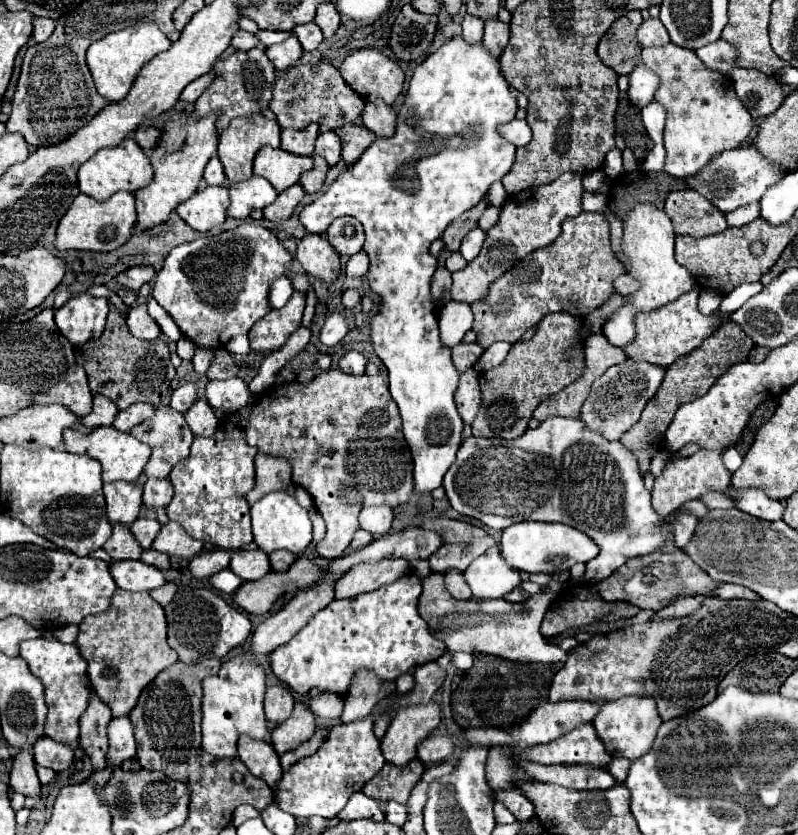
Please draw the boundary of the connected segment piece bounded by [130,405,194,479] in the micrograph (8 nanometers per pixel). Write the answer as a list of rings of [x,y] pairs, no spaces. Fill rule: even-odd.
[[[170,405],[158,407],[154,419],[148,419],[146,423],[140,423],[138,427],[134,427],[134,429],[130,431],[130,435],[134,435],[136,439],[140,439],[142,443],[150,445],[150,449],[152,449],[152,457],[150,457],[150,461],[146,463],[144,473],[142,473],[146,479],[148,479],[148,477],[156,477],[156,479],[168,477],[168,473],[172,471],[172,467],[174,467],[176,463],[180,463],[182,459],[186,459],[186,455],[190,453],[192,439],[194,439],[190,427],[186,427],[184,415],[178,413],[178,411],[174,411]]]

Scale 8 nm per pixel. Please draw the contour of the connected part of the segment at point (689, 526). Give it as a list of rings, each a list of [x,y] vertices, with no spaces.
[[[678,513],[674,521],[674,543],[684,549],[690,543],[690,537],[694,535],[698,519],[690,513]]]

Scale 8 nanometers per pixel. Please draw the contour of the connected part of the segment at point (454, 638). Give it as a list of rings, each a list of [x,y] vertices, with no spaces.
[[[430,573],[422,585],[424,591],[420,595],[418,613],[428,623],[430,633],[448,645],[448,651],[490,653],[522,663],[530,661],[558,663],[568,659],[568,653],[564,649],[548,647],[548,643],[540,635],[540,623],[554,597],[548,589],[540,589],[536,595],[532,595],[522,603],[510,603],[504,599],[458,601],[448,593],[442,573]]]

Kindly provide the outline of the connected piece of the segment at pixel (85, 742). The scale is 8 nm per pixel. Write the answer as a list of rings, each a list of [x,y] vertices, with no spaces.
[[[92,695],[92,701],[84,715],[80,717],[80,747],[90,755],[94,771],[100,771],[106,767],[104,753],[108,751],[108,737],[106,727],[112,719],[112,711],[106,703],[102,703],[96,695]]]

